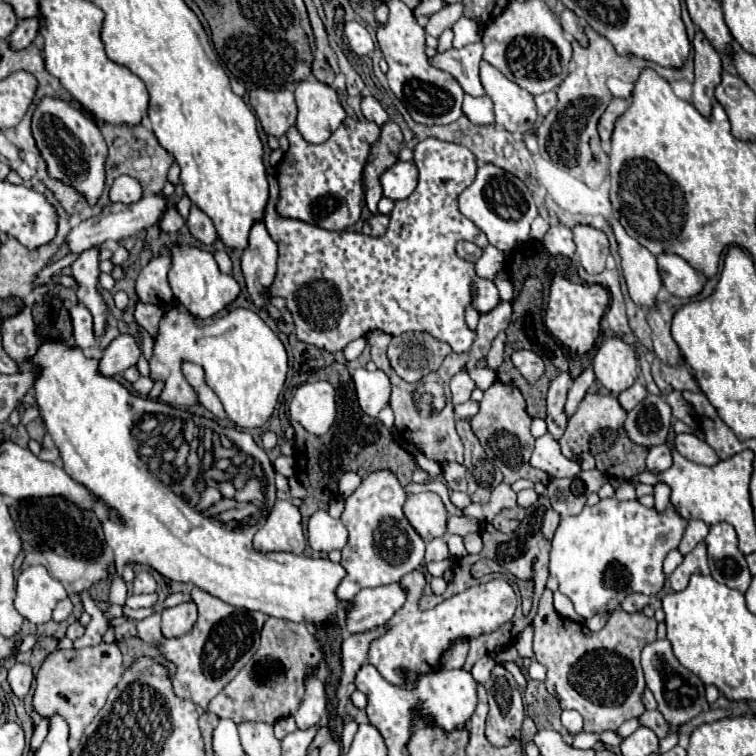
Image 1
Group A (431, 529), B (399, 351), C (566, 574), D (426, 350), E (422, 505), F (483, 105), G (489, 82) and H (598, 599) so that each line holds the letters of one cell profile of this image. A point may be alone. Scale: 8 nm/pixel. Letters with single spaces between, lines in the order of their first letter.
A E
B D
C H
F
G

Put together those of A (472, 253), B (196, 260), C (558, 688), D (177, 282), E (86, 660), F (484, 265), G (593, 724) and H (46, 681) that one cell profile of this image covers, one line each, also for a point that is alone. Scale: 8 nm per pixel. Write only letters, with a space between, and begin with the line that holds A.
A
B D
C G
E H
F

